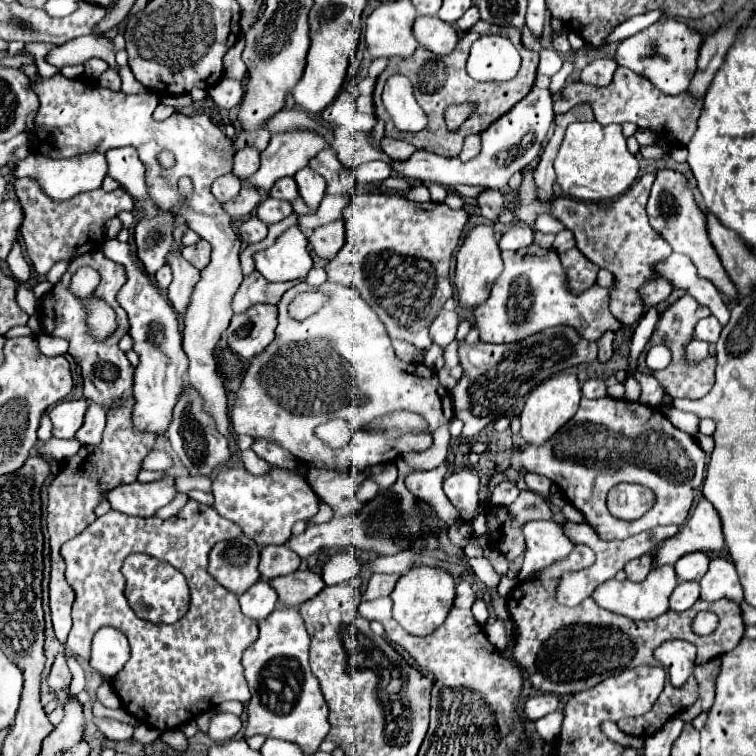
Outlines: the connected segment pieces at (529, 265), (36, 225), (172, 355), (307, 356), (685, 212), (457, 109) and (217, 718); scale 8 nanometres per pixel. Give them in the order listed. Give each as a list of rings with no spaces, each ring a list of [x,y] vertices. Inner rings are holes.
[[[537,244],[525,246],[521,250],[505,250],[503,252],[503,272],[491,286],[491,298],[487,298],[479,308],[475,308],[475,326],[479,328],[479,340],[489,342],[489,344],[505,344],[505,342],[517,342],[523,340],[535,332],[541,332],[551,326],[567,324],[573,326],[583,338],[587,340],[599,340],[607,330],[613,328],[623,328],[619,320],[609,312],[609,290],[593,284],[587,292],[573,296],[567,292],[567,278],[561,268],[559,256],[555,250],[545,250]]]
[[[19,178],[15,182],[15,192],[25,212],[25,222],[21,224],[21,236],[27,246],[27,256],[37,274],[47,274],[51,266],[59,260],[73,260],[85,252],[93,252],[95,246],[101,242],[101,226],[105,224],[105,220],[117,216],[123,210],[127,212],[135,210],[133,198],[123,188],[117,188],[113,192],[103,192],[99,188],[57,204],[51,202],[43,192],[39,192],[35,180]]]
[[[109,240],[105,242],[103,254],[125,266],[127,282],[119,290],[119,304],[129,316],[129,336],[133,338],[133,350],[139,354],[139,366],[135,370],[135,408],[133,422],[135,428],[165,434],[171,422],[171,410],[177,402],[177,396],[183,388],[183,374],[187,370],[187,356],[181,348],[181,332],[177,312],[171,308],[171,302],[163,296],[163,292],[149,280],[149,276],[141,270],[139,262],[131,256],[131,248],[127,242]]]
[[[299,282],[297,286],[287,290],[283,298],[279,300],[277,304],[279,326],[275,332],[275,340],[265,348],[263,354],[255,356],[255,360],[247,368],[241,388],[237,392],[235,404],[229,414],[235,434],[249,434],[253,438],[275,440],[283,448],[287,448],[291,454],[295,454],[297,460],[309,466],[325,468],[325,470],[341,470],[341,472],[365,472],[369,466],[391,462],[405,452],[427,450],[433,444],[433,432],[453,418],[451,396],[447,388],[441,386],[437,372],[425,364],[407,364],[399,360],[397,354],[393,352],[387,330],[377,320],[371,306],[367,306],[365,300],[359,296],[359,292],[355,292],[353,288],[325,282],[317,290],[327,292],[329,296],[327,304],[317,314],[305,318],[303,322],[295,322],[287,310],[289,302],[297,294],[307,292],[307,290],[311,288],[305,282]],[[395,410],[407,410],[407,412],[421,414],[427,420],[427,430],[425,432],[411,430],[399,438],[391,438],[387,430],[379,430],[379,432],[367,430],[367,424]],[[331,418],[345,418],[347,424],[353,428],[351,442],[341,450],[331,450],[323,446],[321,440],[313,432],[315,426]]]
[[[669,168],[657,170],[655,182],[653,182],[653,188],[651,188],[651,196],[649,196],[649,202],[647,202],[647,214],[649,214],[651,226],[671,244],[673,252],[679,252],[679,254],[685,254],[685,256],[691,258],[699,276],[711,280],[723,294],[733,296],[733,298],[737,296],[737,288],[729,280],[727,272],[721,266],[721,260],[719,260],[715,248],[711,246],[711,242],[707,238],[705,226],[703,226],[703,222],[705,222],[703,212],[697,208],[693,192],[687,186],[687,180],[685,180],[683,174],[669,170]]]
[[[471,104],[451,106],[451,108],[447,108],[445,116],[447,116],[447,128],[451,128],[451,132],[453,132],[459,128],[459,124],[463,124],[463,120],[467,120],[467,116],[471,116]]]
[[[215,714],[209,722],[209,736],[215,742],[225,742],[241,730],[241,718],[235,714]]]

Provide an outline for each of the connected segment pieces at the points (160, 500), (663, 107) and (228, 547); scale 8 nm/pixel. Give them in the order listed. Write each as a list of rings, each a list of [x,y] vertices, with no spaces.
[[[167,476],[157,482],[133,482],[119,484],[111,492],[107,492],[107,500],[113,510],[123,512],[135,518],[151,518],[159,508],[167,506],[175,496],[173,476]]]
[[[621,66],[617,68],[613,82],[607,88],[595,88],[595,86],[587,86],[579,82],[569,84],[567,88],[561,90],[561,98],[553,104],[553,110],[555,114],[563,114],[581,102],[589,102],[593,106],[595,120],[601,124],[611,124],[611,122],[617,122],[617,124],[633,122],[637,126],[659,124],[657,126],[659,134],[673,134],[681,144],[687,144],[691,140],[697,126],[699,112],[701,112],[701,102],[691,100],[687,92],[677,96],[667,96],[661,90],[657,90],[647,78]]]
[[[249,536],[221,540],[209,552],[209,572],[227,590],[243,594],[259,576],[259,546]]]

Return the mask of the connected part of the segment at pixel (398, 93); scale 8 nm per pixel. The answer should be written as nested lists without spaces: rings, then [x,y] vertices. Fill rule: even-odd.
[[[391,76],[383,88],[383,104],[401,132],[419,132],[427,126],[427,116],[417,104],[407,76]]]

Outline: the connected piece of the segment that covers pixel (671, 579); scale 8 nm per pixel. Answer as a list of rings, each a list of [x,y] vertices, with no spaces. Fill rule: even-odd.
[[[661,566],[653,572],[649,572],[649,576],[643,582],[631,582],[631,580],[619,582],[619,580],[611,578],[593,592],[593,598],[601,608],[627,616],[631,620],[653,620],[669,610],[669,596],[677,584],[679,584],[679,578],[677,578],[673,566]]]

